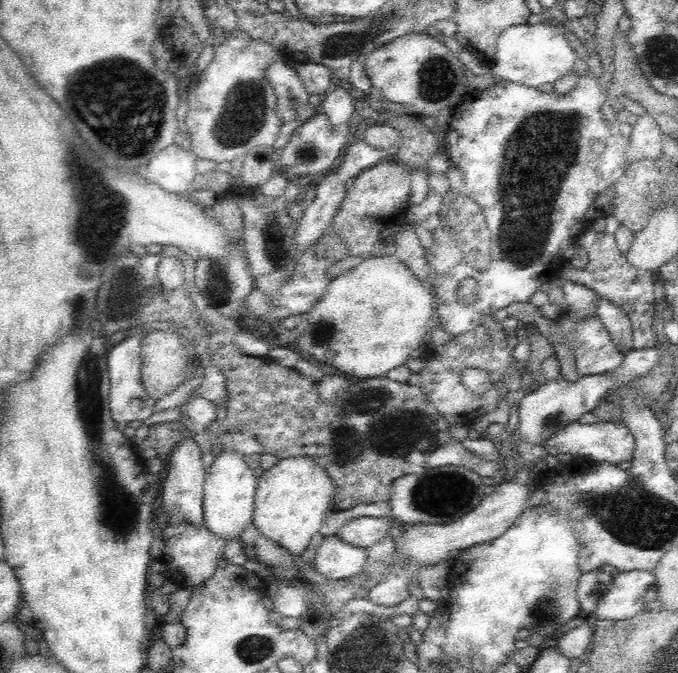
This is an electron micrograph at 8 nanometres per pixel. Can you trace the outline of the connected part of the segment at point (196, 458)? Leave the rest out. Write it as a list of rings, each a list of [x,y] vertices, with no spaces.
[[[187,433],[176,446],[172,453],[166,459],[167,477],[162,482],[160,490],[162,492],[162,510],[166,524],[178,524],[184,522],[188,524],[203,524],[203,486],[207,470],[203,466],[203,452],[200,445],[193,439],[191,433]]]

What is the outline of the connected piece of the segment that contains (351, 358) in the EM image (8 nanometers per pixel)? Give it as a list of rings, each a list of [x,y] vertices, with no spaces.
[[[396,255],[368,257],[355,267],[342,272],[330,281],[326,294],[310,312],[302,315],[297,329],[300,334],[293,348],[306,361],[327,364],[341,370],[350,379],[382,377],[392,368],[405,364],[414,350],[427,343],[430,318],[435,311],[432,289],[419,278]]]

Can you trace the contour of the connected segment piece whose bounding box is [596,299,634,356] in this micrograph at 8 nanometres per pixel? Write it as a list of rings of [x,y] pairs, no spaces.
[[[600,299],[596,305],[596,315],[620,352],[626,356],[634,350],[631,321],[622,308],[606,299]]]

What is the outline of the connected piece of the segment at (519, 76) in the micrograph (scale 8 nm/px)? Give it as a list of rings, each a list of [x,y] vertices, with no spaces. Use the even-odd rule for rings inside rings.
[[[534,22],[505,28],[498,37],[494,56],[488,63],[490,72],[496,79],[534,88],[547,82],[552,84],[568,72],[574,71],[574,62],[579,58],[566,36],[567,34],[562,33],[558,27]]]

